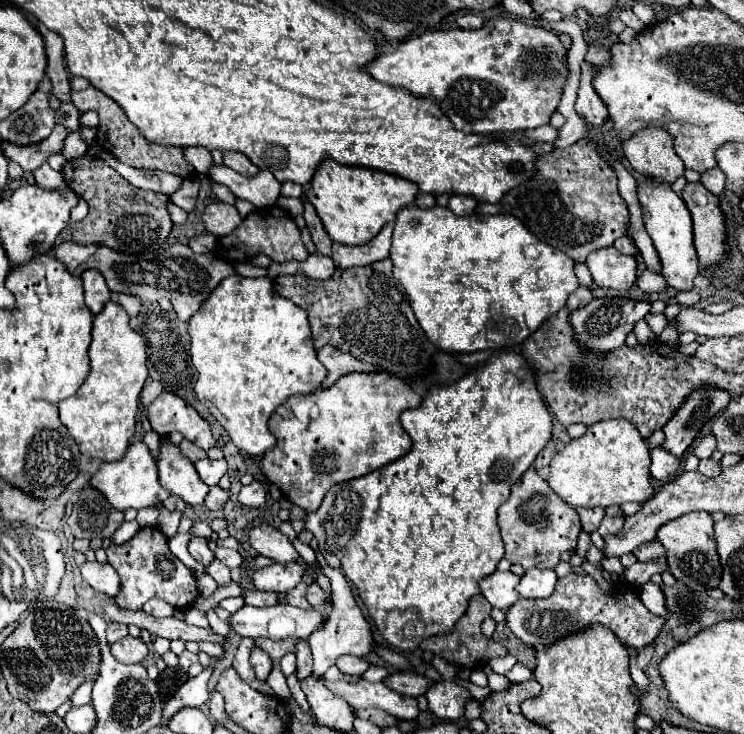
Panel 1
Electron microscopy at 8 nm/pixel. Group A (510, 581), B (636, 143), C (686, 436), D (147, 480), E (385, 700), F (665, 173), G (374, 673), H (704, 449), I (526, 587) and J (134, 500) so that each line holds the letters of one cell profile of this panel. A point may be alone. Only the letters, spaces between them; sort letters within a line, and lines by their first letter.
A
B F
C
D J
E
G
H
I

